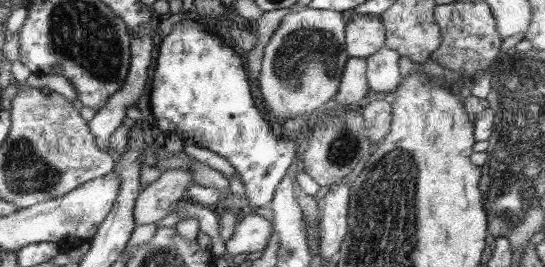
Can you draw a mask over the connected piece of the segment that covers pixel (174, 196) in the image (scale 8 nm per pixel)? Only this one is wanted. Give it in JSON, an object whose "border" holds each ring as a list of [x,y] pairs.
{"border":[[[187,167],[162,172],[160,178],[143,188],[137,196],[133,211],[135,224],[141,226],[141,224],[157,223],[167,214],[171,214],[176,210],[178,203],[183,200],[184,190],[190,187],[191,182],[191,171]]]}

